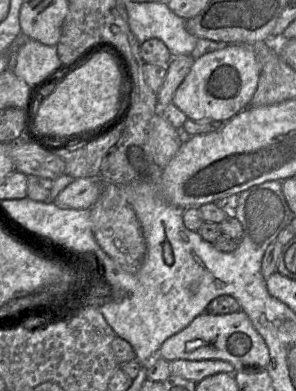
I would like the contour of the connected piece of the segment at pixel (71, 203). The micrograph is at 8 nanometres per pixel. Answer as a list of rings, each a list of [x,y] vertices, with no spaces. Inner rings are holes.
[[[100,177],[78,178],[58,194],[54,204],[63,209],[90,209],[102,190],[103,181]]]

